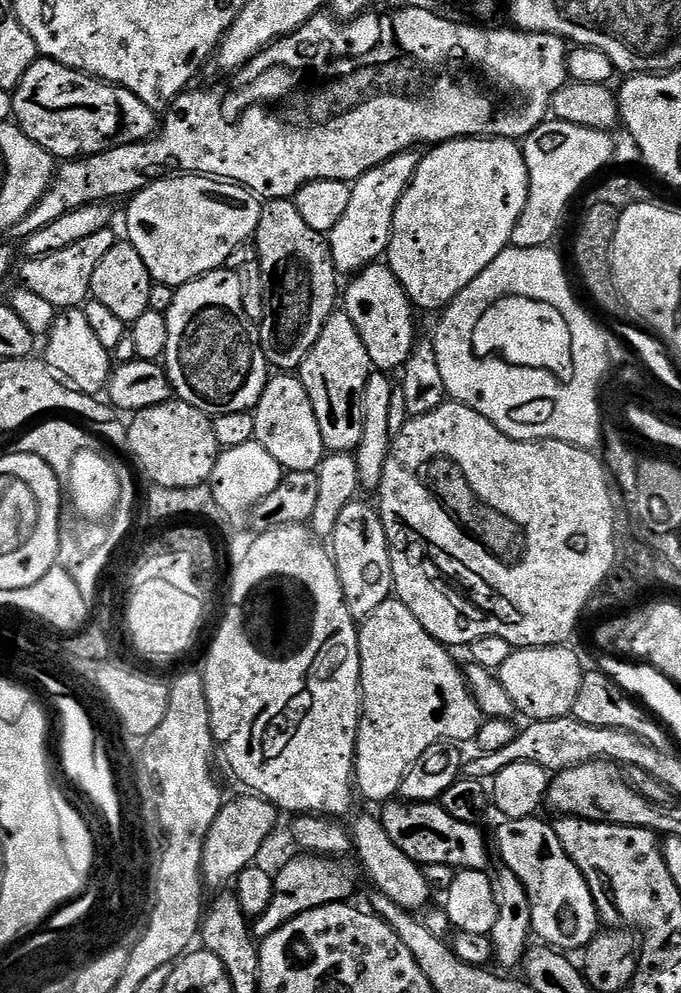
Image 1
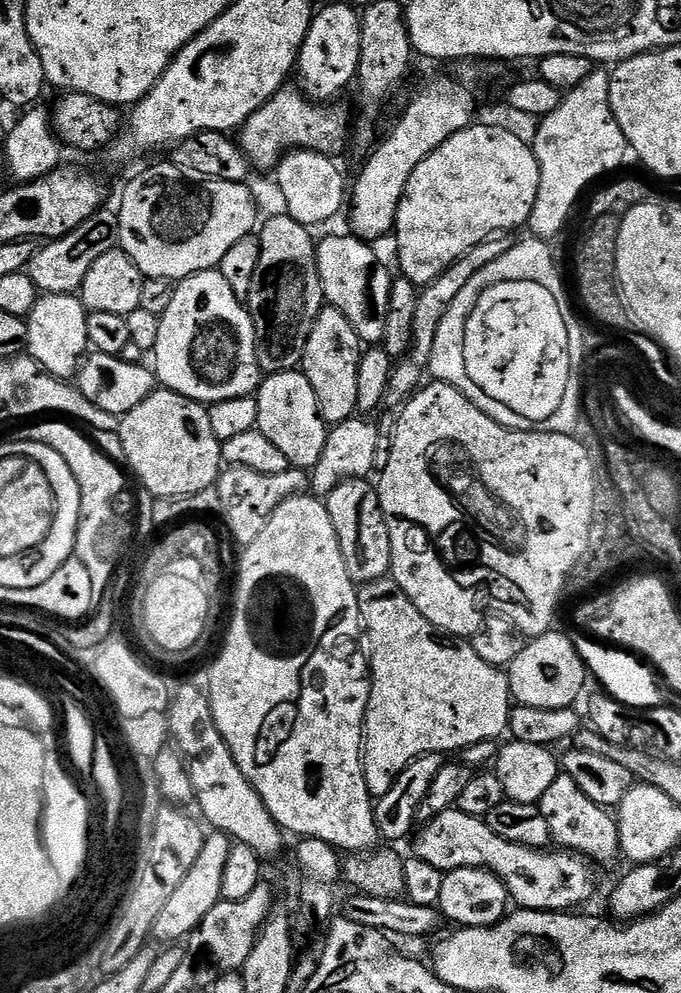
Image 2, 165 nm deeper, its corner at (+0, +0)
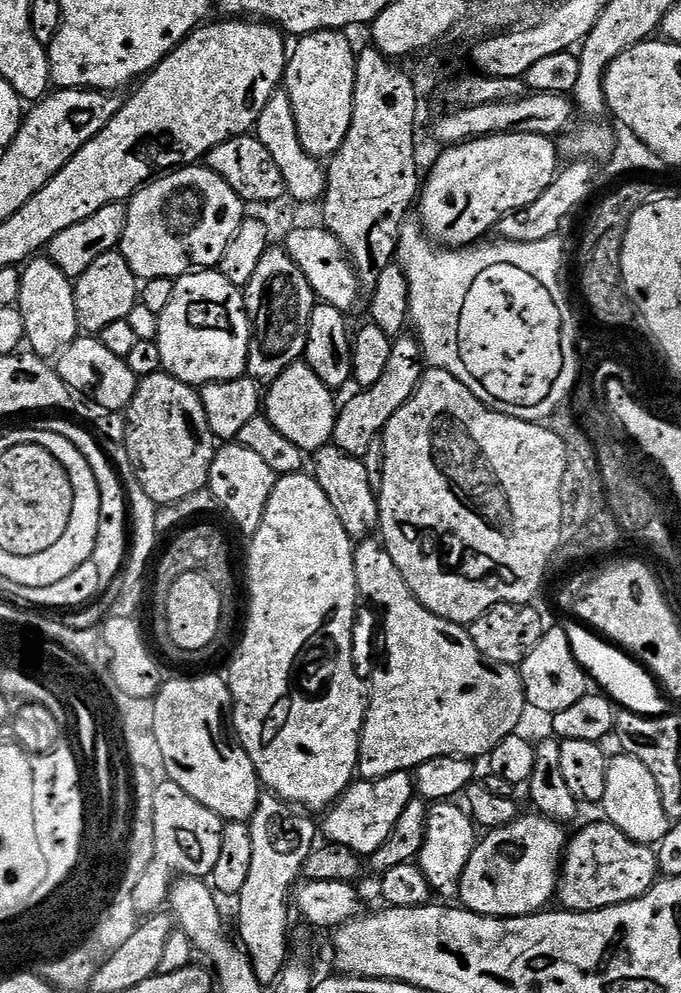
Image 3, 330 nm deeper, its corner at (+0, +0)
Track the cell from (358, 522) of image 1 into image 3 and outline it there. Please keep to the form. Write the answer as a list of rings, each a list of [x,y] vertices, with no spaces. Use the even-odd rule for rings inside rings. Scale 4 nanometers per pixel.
[[[330,443],[314,453],[314,460],[314,475],[318,486],[326,490],[330,506],[334,506],[334,514],[338,514],[342,526],[346,526],[348,537],[354,542],[369,539],[380,527],[380,502],[377,492],[370,488],[370,477],[363,459],[346,454],[346,450]]]

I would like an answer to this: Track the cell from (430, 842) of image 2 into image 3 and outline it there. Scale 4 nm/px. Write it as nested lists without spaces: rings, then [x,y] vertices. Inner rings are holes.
[[[607,822],[588,824],[573,840],[571,837],[567,841],[562,857],[562,875],[558,880],[558,900],[561,900],[564,903],[561,905],[570,912],[593,912],[637,900],[639,896],[648,893],[658,879],[660,863],[656,861],[656,854],[655,847],[626,838],[626,834],[618,830],[618,826]]]

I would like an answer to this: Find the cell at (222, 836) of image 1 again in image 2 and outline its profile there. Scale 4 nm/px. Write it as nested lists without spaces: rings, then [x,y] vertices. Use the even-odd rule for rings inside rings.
[[[213,831],[205,835],[202,854],[198,854],[198,862],[194,862],[190,874],[182,878],[178,890],[170,894],[166,906],[162,906],[162,914],[158,914],[158,922],[154,922],[152,936],[160,939],[161,945],[172,946],[191,936],[193,930],[202,922],[202,918],[206,918],[206,914],[214,910],[214,906],[221,900],[222,874],[226,871],[226,860],[230,858],[232,846],[233,841],[221,832]]]

